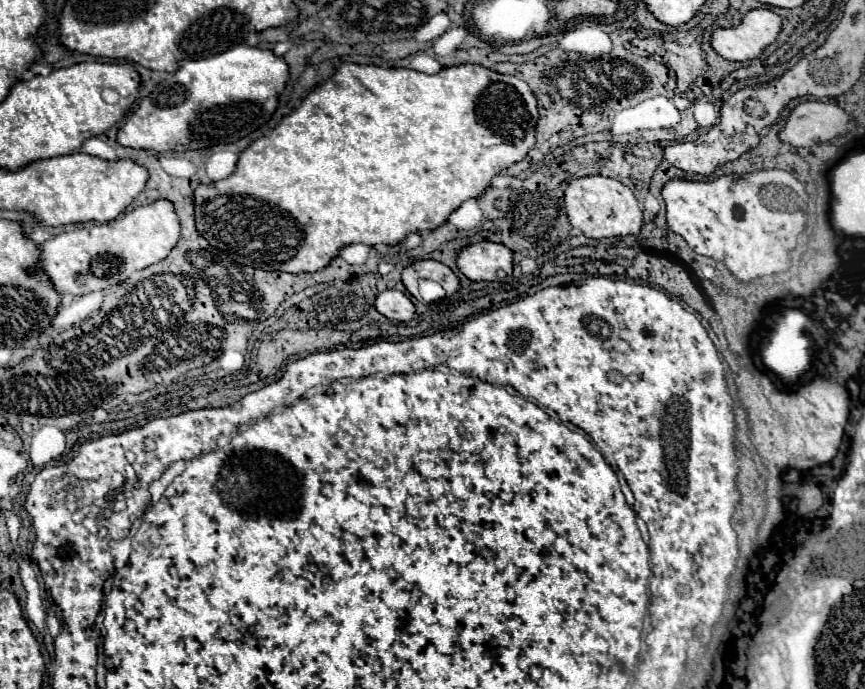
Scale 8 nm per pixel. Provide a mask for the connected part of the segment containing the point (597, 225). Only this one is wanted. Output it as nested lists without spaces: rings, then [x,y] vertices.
[[[599,175],[571,181],[569,189],[565,191],[565,209],[567,209],[571,225],[589,239],[639,235],[641,223],[643,223],[643,213],[631,189],[615,179],[599,177]]]

